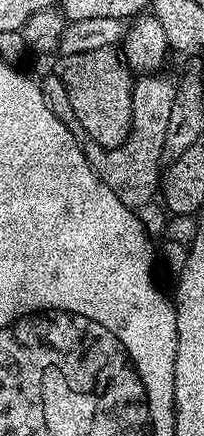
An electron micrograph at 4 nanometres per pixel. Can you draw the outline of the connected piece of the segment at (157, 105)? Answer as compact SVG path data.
M51 76L46 82L40 83L41 91L51 112L55 112L55 116L59 116L59 120L63 120L63 124L67 124L69 131L80 140L85 159L93 165L97 175L107 184L107 188L111 188L111 192L115 192L115 196L119 196L119 200L123 200L123 204L127 204L130 208L147 205L152 198L155 198L159 190L163 173L161 160L163 140L166 137L171 104L175 104L177 90L174 80L172 82L169 78L161 77L141 76L134 81L132 130L125 142L113 150L105 150L95 140L86 137L83 126L75 118L75 112L72 111L71 104L68 103L67 92L64 91L57 76Z

